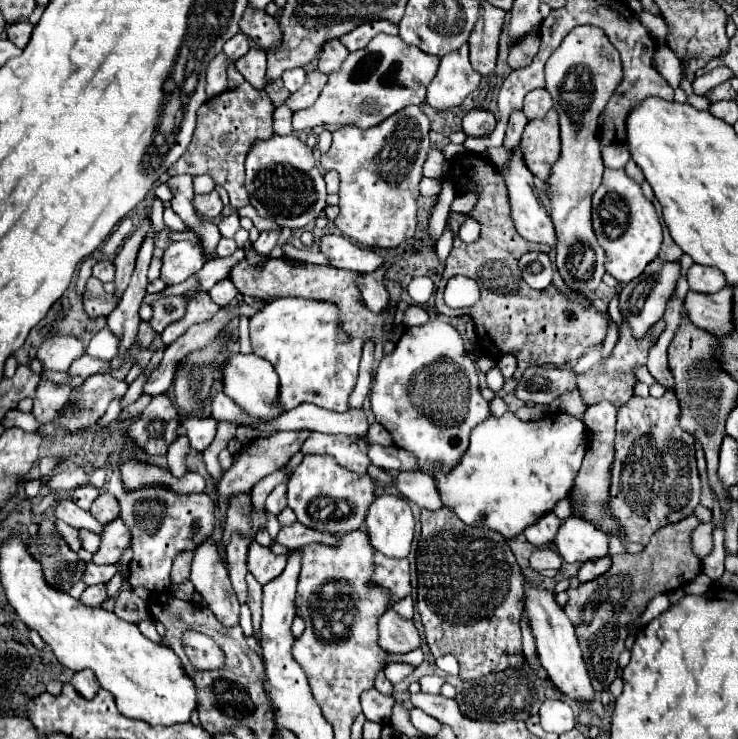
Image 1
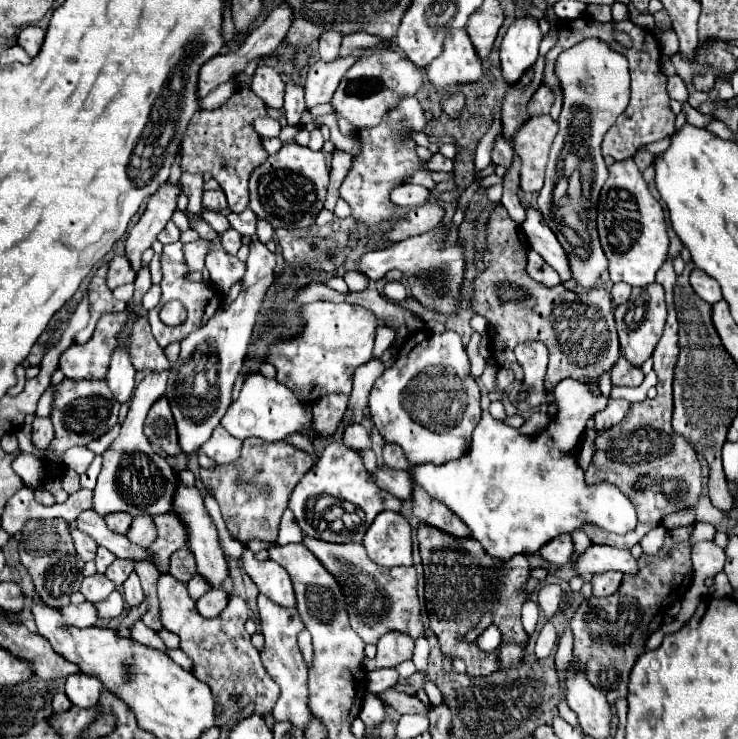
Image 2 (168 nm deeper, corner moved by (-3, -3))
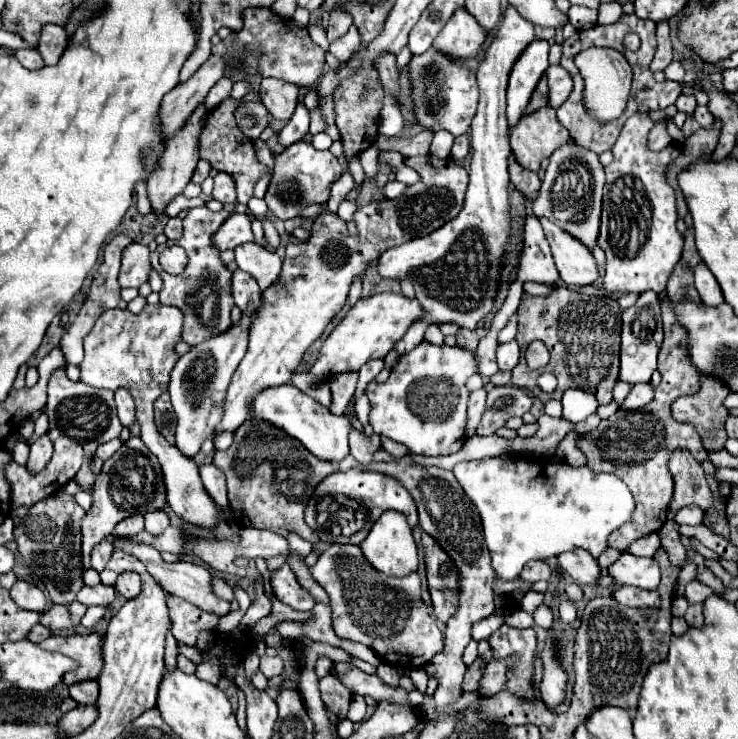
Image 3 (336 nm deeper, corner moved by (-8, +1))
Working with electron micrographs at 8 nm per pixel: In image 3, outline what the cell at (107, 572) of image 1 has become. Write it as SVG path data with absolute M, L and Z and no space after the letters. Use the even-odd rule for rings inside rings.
M95 585L95 587L81 587L77 593L77 601L83 603L85 607L95 607L95 605L105 605L109 607L115 599L115 589L107 585Z

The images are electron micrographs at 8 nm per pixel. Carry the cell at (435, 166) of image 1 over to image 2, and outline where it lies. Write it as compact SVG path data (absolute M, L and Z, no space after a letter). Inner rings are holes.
M420 169L410 181L412 181L412 183L420 183L420 185L424 185L424 187L428 187L428 189L434 189L434 187L436 187L430 169Z

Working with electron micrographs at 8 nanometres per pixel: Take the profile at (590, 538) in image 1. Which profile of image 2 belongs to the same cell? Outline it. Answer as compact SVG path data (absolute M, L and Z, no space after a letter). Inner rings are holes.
M592 543L582 555L572 561L572 569L576 575L584 573L606 573L606 571L620 571L620 573L636 573L638 565L636 559L626 549L614 549L608 545Z

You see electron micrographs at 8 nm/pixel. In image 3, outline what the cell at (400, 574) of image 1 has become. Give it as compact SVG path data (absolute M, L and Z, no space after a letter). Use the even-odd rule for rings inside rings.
M331 545L311 567L315 581L327 589L331 601L331 627L339 639L349 639L371 647L381 661L403 671L425 667L443 651L443 635L421 599L419 575L411 573L403 579L383 577L371 569L357 545Z

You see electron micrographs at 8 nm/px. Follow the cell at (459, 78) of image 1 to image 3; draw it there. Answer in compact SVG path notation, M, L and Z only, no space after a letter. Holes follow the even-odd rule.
M461 7L439 31L433 41L433 47L443 53L449 53L455 59L475 57L485 41L485 35L487 33L477 23L477 19L465 7Z

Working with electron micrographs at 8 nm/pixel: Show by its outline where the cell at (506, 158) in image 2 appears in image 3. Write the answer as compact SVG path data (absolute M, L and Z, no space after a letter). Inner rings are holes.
M511 157L509 175L511 175L511 183L517 187L517 191L519 191L525 199L529 199L529 201L535 201L535 199L537 199L539 189L541 189L541 179L537 177L537 173L525 171L525 169L515 161L515 157Z

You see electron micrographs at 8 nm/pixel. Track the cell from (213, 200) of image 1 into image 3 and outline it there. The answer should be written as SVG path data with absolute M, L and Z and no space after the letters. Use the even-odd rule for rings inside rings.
M217 173L217 177L215 177L215 189L213 189L213 199L221 201L223 205L237 203L235 181L227 173Z

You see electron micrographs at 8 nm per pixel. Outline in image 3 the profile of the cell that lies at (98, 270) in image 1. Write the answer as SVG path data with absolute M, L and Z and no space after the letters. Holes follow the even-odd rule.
M131 243L123 251L119 285L121 287L135 287L135 289L139 289L143 283L147 283L149 273L151 273L149 247L141 245L141 243Z

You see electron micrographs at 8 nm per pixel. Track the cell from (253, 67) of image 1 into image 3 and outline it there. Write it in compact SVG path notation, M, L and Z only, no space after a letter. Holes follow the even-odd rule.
M263 79L259 95L269 115L281 121L289 121L299 103L299 87L281 79Z

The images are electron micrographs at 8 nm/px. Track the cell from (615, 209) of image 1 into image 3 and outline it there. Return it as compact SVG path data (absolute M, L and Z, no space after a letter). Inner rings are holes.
M635 113L627 119L625 127L621 129L619 139L615 141L611 153L613 161L605 167L607 183L603 189L603 213L601 213L601 227L597 243L607 255L605 263L605 275L603 275L603 287L615 295L615 293L643 293L643 291L655 291L661 293L667 285L667 279L681 259L683 251L683 235L677 231L677 207L675 207L675 191L667 183L667 167L679 157L679 145L669 143L661 151L649 151L647 147L647 135L651 131L653 121L647 113Z

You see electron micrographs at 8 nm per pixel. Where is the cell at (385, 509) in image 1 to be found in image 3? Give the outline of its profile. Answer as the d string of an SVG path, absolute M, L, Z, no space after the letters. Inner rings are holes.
M385 511L377 519L377 523L373 525L373 529L369 531L369 535L365 537L365 541L359 547L365 555L365 559L369 561L369 565L389 577L405 577L405 575L417 571L417 565L419 565L417 545L415 545L415 539L411 535L411 527L407 525L407 519L403 517L403 513Z

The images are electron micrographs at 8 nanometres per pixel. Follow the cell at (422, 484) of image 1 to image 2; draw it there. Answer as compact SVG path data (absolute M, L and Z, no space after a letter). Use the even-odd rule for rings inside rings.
M378 469L372 473L378 481L378 485L382 485L384 491L396 495L402 501L412 501L412 477L408 471L390 471L390 469Z

